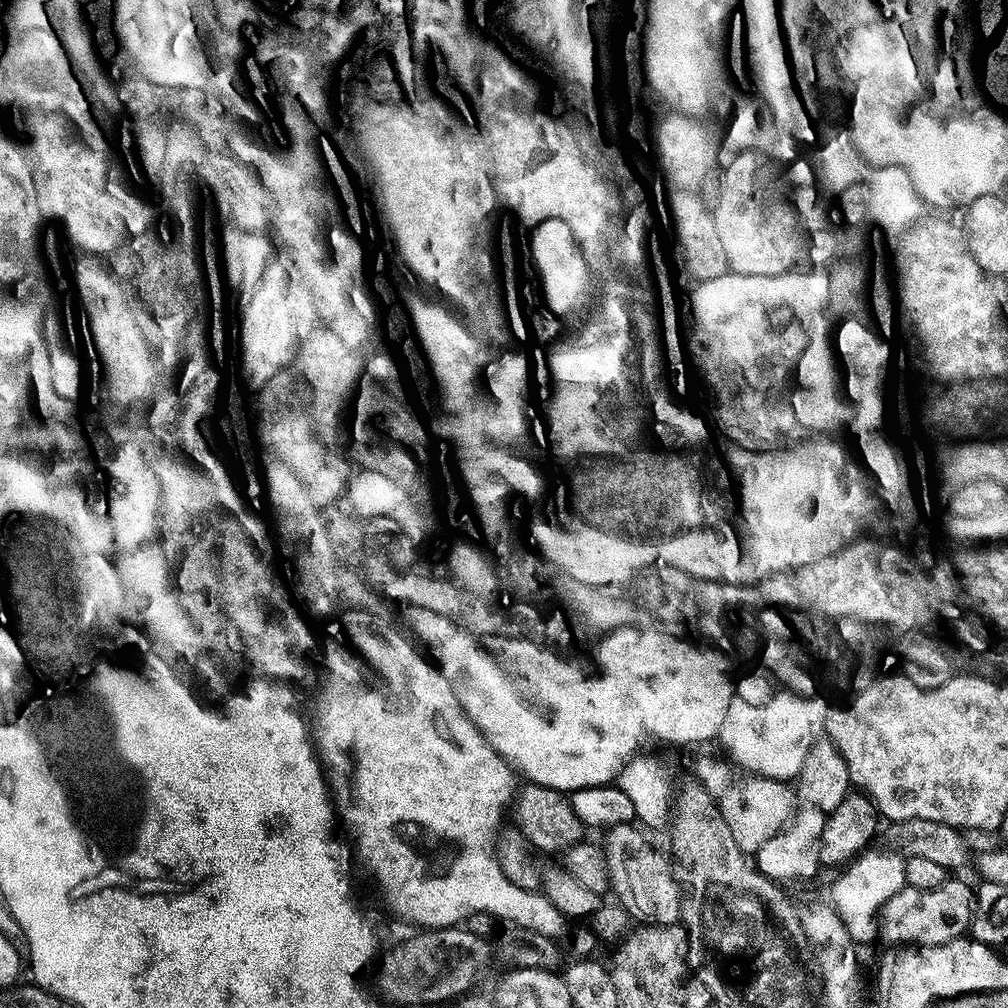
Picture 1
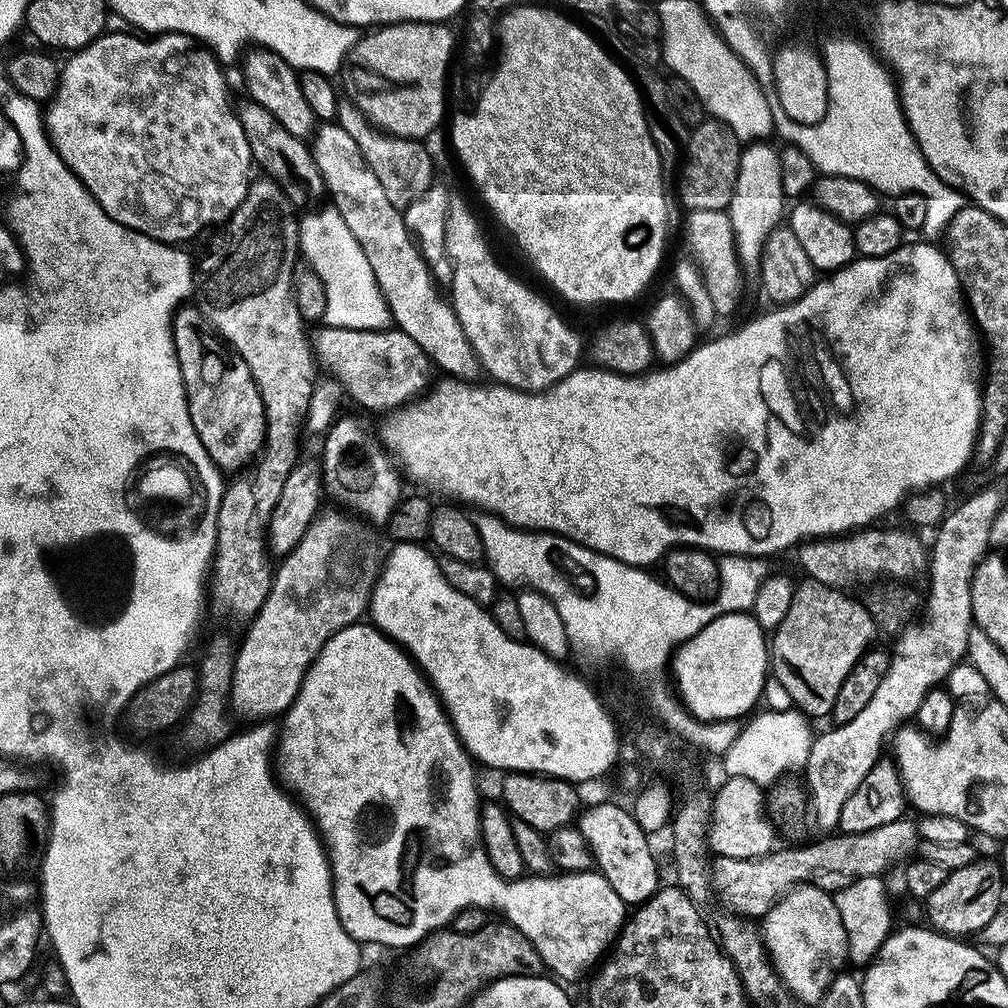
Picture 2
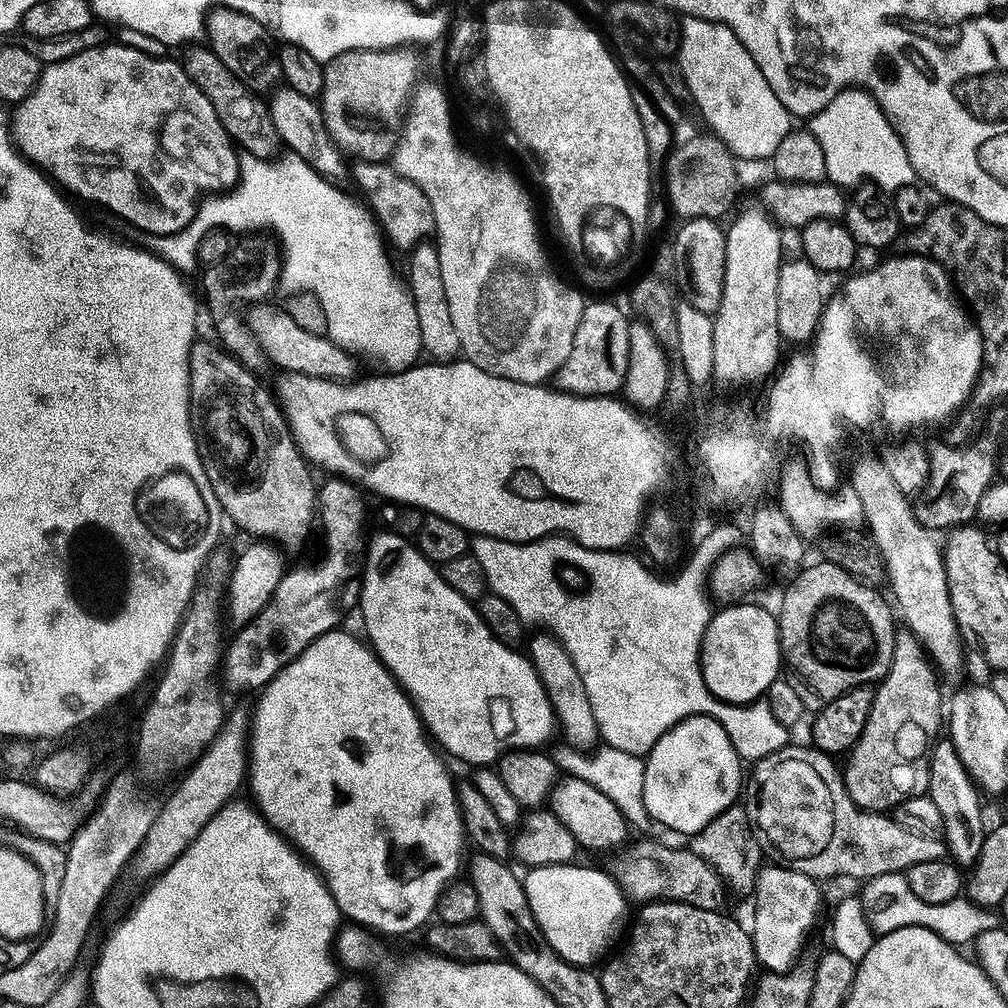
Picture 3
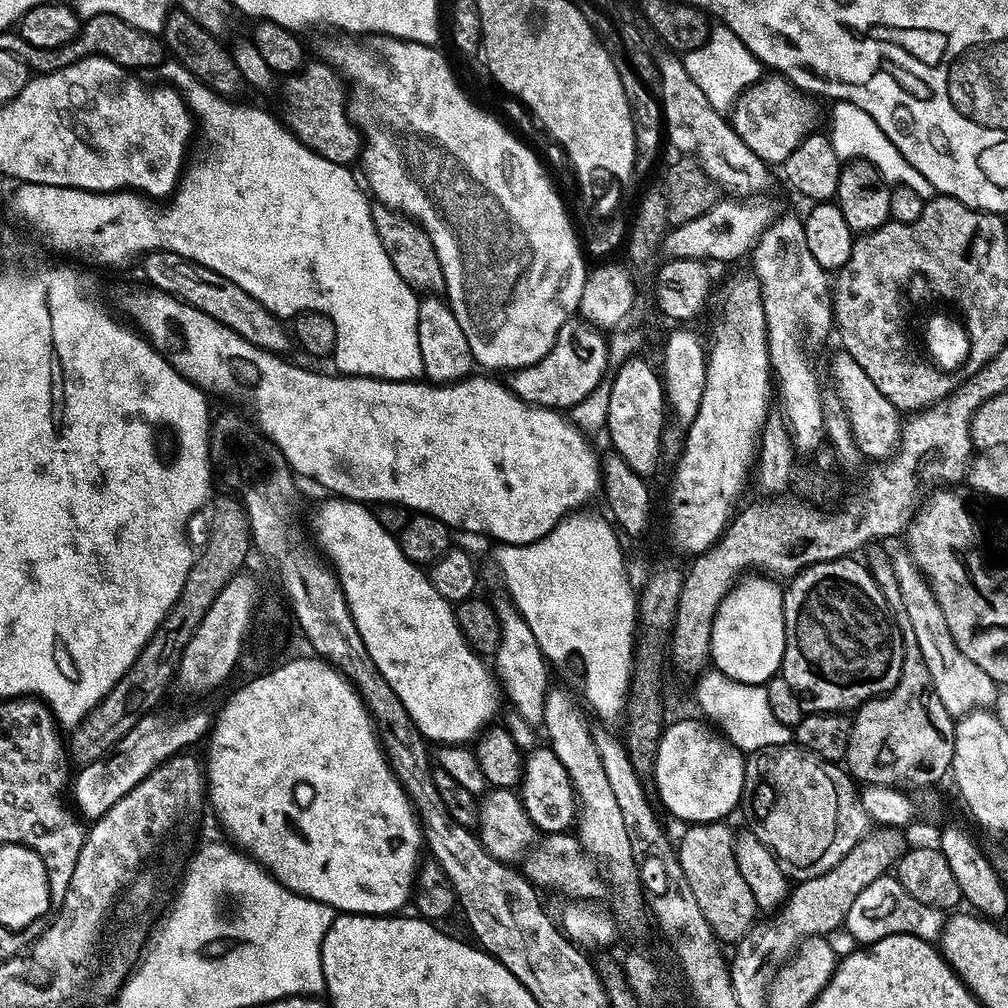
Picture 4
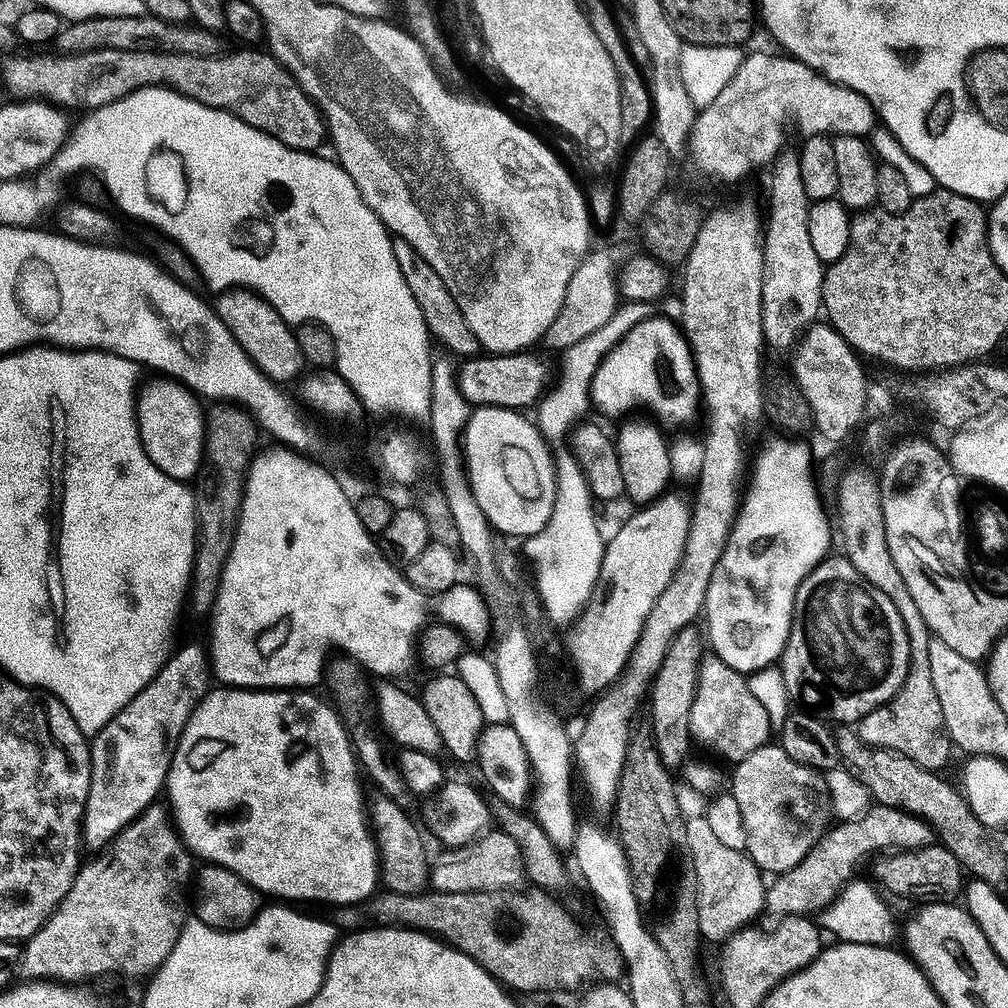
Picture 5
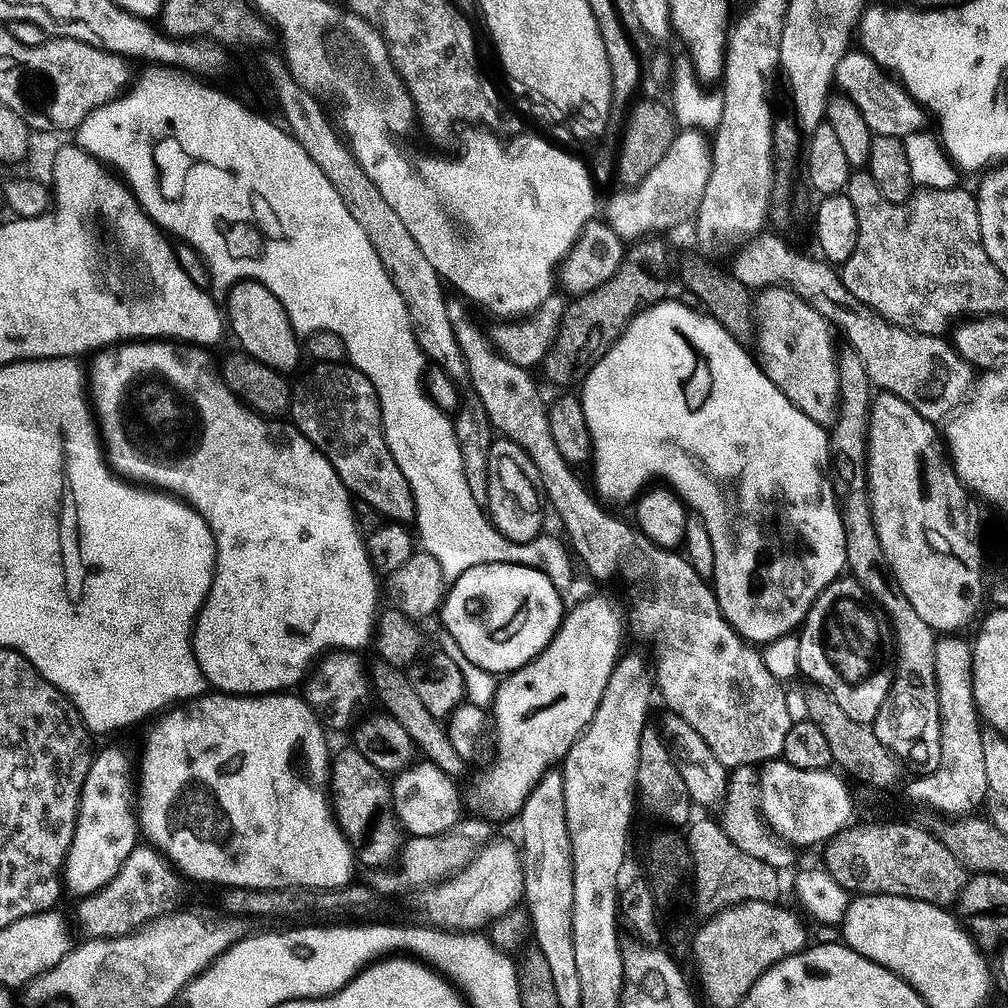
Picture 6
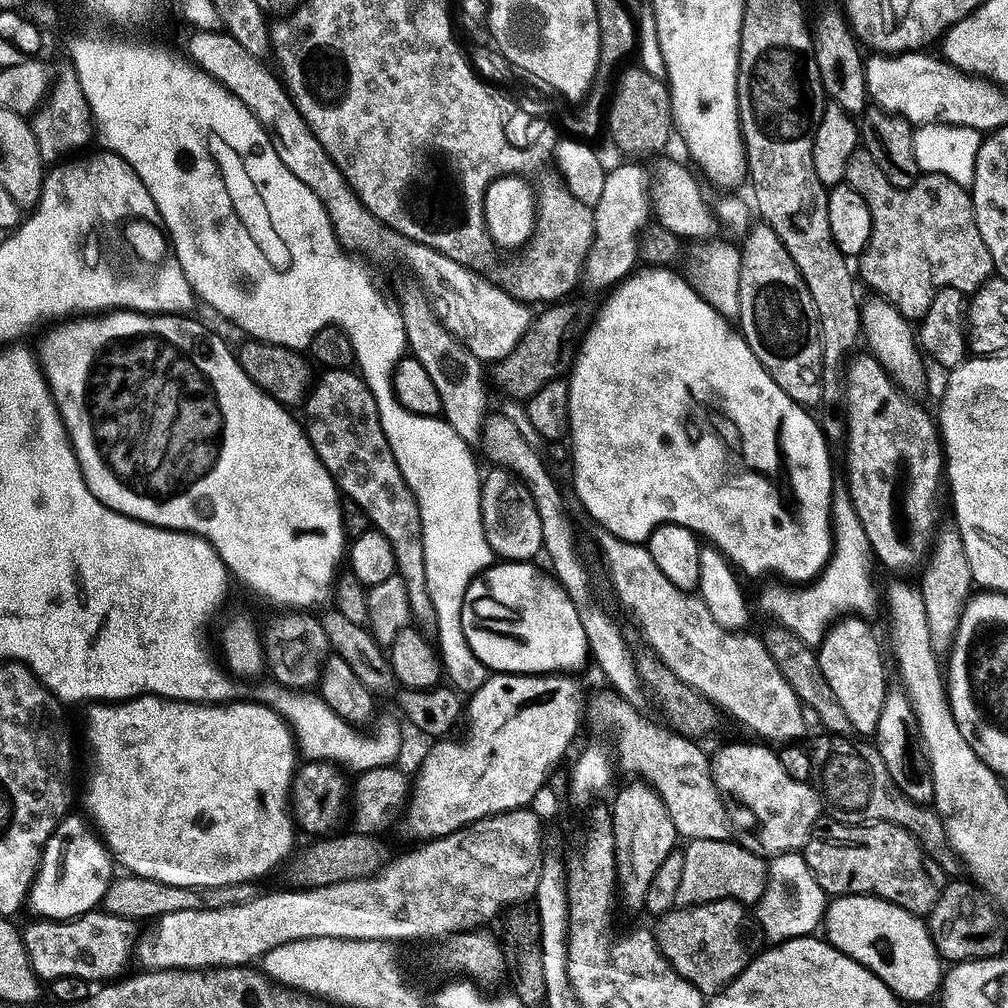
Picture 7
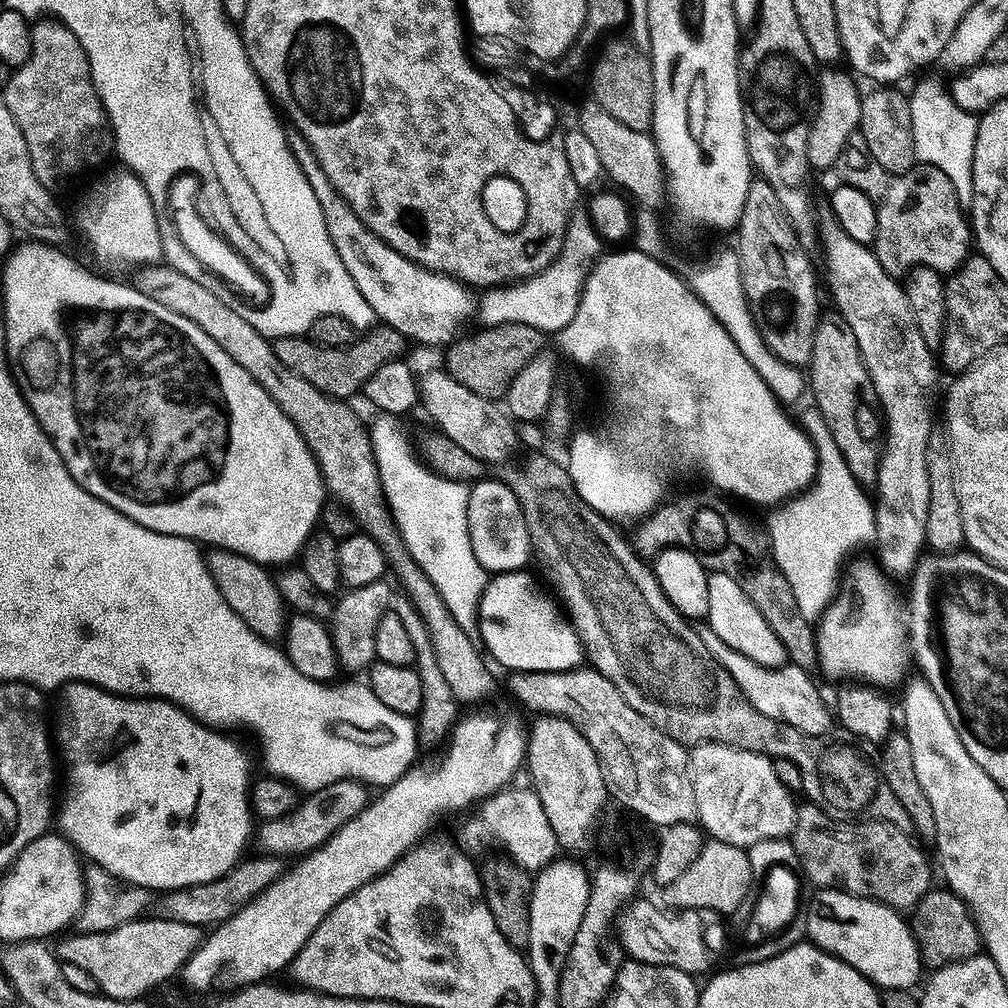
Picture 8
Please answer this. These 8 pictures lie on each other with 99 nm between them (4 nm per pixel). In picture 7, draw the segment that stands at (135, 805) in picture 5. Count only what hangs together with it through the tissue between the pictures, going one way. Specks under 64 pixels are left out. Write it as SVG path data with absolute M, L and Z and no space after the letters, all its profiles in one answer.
M70 814L62 823L58 826L58 830L50 838L50 842L44 848L44 857L40 863L40 873L36 875L36 881L32 887L32 891L28 894L28 904L30 905L30 912L32 908L33 917L42 920L76 920L79 916L84 916L87 912L97 911L103 905L104 899L106 898L107 891L110 890L110 886L114 879L114 873L112 873L112 868L114 869L114 857L108 850L107 844L100 839L100 833L96 831L95 827L83 815L76 816L77 814Z

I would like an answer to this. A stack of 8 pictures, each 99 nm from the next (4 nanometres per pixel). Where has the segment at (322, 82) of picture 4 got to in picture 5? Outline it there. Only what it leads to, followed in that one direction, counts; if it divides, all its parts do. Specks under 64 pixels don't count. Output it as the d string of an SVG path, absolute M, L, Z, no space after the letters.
M106 50L105 52L82 52L79 54L63 54L64 56L16 56L16 55L13 55L11 58L8 58L8 59L13 58L13 60L8 60L4 64L4 84L6 87L9 88L10 91L13 92L14 95L16 95L13 97L15 97L15 99L17 101L27 102L27 101L39 98L45 102L51 102L57 106L63 106L65 109L68 109L68 108L100 108L103 106L103 104L108 104L107 106L112 106L112 105L115 105L117 102L126 99L126 97L132 95L132 93L134 93L134 92L138 92L141 90L151 90L154 88L165 88L165 89L171 90L179 95L186 96L186 97L188 97L189 100L196 100L197 102L199 102L199 104L205 104L208 108L217 108L217 110L219 110L219 112L229 112L229 114L231 116L236 116L242 122L246 122L250 126L254 126L254 130L258 130L259 132L264 132L270 138L274 138L278 142L282 142L284 144L284 147L286 147L286 148L293 148L294 150L298 150L299 152L310 152L313 154L319 153L321 151L320 147L322 147L323 144L326 144L326 141L329 139L328 126L327 126L327 124L324 123L324 114L323 114L323 112L320 111L320 107L318 107L316 102L314 100L312 100L311 98L309 98L309 96L307 96L307 94L304 93L300 83L297 80L295 80L294 77L292 77L292 75L290 75L286 71L286 69L284 69L282 67L282 65L279 64L279 62L276 61L275 55L268 53L268 56L267 56L266 53L262 52L264 50L242 50L242 51L244 51L244 52L232 52L229 54L229 56L227 56L227 54L221 54L218 56L183 56L182 54L174 54L173 52L115 52L114 50Z

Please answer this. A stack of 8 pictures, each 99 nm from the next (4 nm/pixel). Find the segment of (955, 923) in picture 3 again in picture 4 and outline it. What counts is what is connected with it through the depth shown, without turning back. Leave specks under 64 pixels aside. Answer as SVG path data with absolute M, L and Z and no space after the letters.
M887 876L877 880L866 888L854 902L853 909L847 916L845 929L859 945L871 947L888 937L917 936L920 940L934 944L944 932L946 916L943 911L924 907L901 886L897 877Z

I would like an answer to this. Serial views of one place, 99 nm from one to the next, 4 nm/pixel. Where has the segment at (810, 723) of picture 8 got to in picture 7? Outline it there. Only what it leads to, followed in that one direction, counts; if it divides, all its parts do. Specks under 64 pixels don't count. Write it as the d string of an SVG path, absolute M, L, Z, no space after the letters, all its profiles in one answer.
M601 531L599 535L600 552L604 555L604 564L608 567L609 578L612 579L612 588L616 591L621 606L640 623L640 632L644 635L645 642L656 651L653 652L655 659L681 682L689 684L713 708L723 715L725 712L730 719L737 720L746 731L753 732L756 735L753 737L764 742L803 741L803 736L808 732L809 717L804 705L800 703L798 694L794 694L790 682L786 682L782 670L778 670L774 658L768 652L767 643L761 637L759 640L756 636L744 636L748 634L723 628L714 618L714 614L710 614L699 595L680 589L662 574L645 545L627 544L606 531Z

